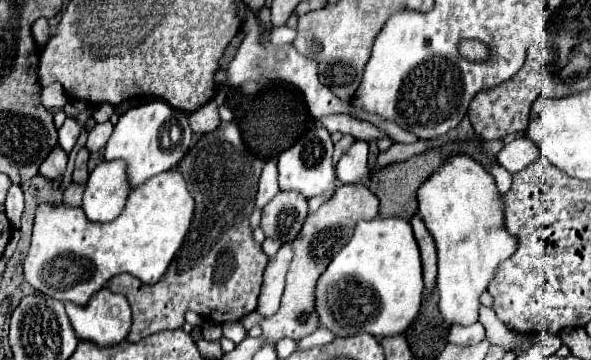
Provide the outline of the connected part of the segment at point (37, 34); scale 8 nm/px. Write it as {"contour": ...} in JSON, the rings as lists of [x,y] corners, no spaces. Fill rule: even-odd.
{"contour":[[[41,17],[41,19],[37,19],[33,23],[33,37],[41,45],[47,43],[47,39],[49,39],[49,27],[47,27],[47,19],[45,17]]]}

